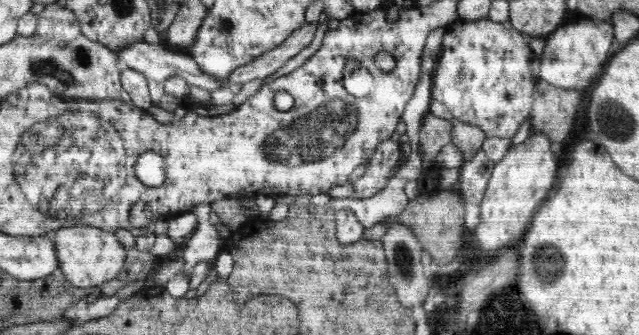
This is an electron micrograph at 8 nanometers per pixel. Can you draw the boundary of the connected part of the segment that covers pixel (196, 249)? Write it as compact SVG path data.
M201 203L192 209L197 216L198 224L195 231L186 239L182 246L185 269L183 272L190 279L193 267L200 261L212 263L224 249L222 239L217 234L221 230L209 220L210 204Z

